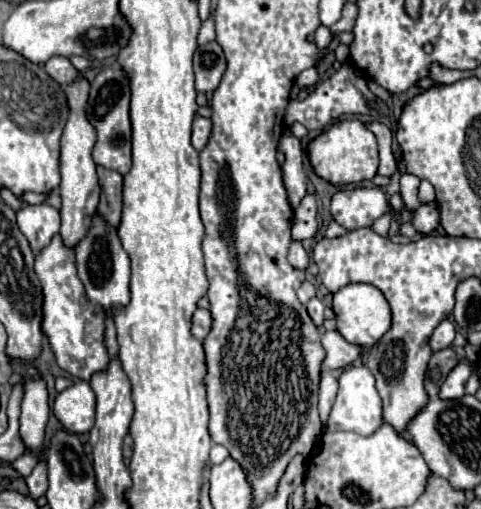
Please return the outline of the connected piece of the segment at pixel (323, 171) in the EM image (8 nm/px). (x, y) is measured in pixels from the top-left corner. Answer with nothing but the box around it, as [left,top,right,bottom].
[308,122,378,184]

